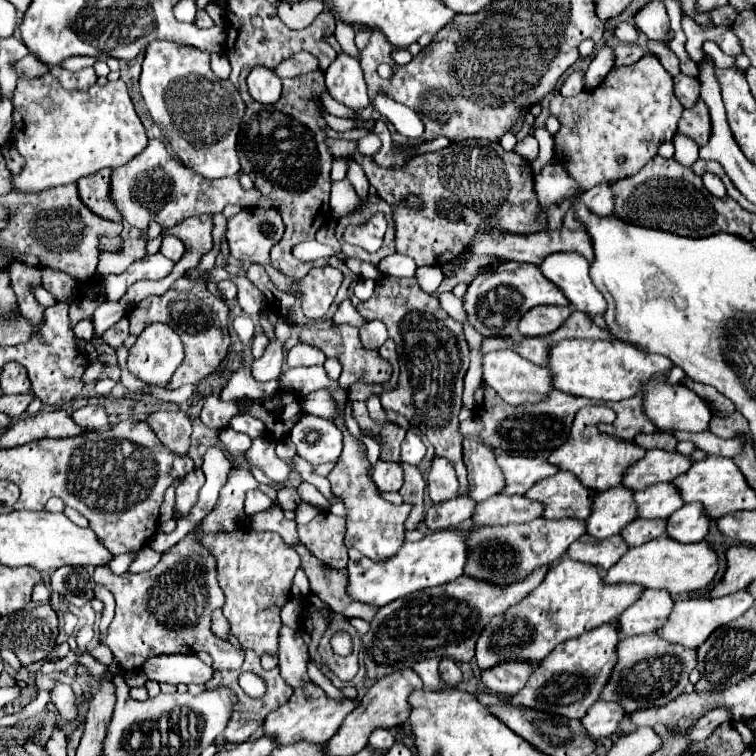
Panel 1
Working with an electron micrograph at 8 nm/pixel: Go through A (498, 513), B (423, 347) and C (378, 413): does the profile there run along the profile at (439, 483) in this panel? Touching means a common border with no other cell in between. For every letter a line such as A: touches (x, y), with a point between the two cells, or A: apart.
A: apart
B: touches (454, 470)
C: apart

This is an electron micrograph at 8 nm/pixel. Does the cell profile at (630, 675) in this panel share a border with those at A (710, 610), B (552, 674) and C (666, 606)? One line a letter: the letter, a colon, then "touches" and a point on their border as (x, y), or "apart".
A: touches (675, 642)
B: touches (611, 670)
C: touches (640, 634)

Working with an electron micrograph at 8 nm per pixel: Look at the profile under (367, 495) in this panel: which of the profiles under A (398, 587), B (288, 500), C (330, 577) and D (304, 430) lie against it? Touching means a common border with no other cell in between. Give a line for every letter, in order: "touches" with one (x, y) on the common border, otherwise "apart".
A: touches (372, 559)
B: apart
C: apart
D: touches (342, 439)

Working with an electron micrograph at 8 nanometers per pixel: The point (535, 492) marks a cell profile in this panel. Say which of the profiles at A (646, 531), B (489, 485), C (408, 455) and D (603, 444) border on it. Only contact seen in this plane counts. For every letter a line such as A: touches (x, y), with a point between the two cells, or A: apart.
A: apart
B: apart
C: apart
D: touches (579, 480)

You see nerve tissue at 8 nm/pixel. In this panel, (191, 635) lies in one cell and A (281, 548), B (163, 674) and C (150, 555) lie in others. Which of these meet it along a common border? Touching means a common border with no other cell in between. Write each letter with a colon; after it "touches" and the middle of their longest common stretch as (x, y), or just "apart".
A: touches (215, 566)
B: touches (167, 654)
C: touches (146, 571)

